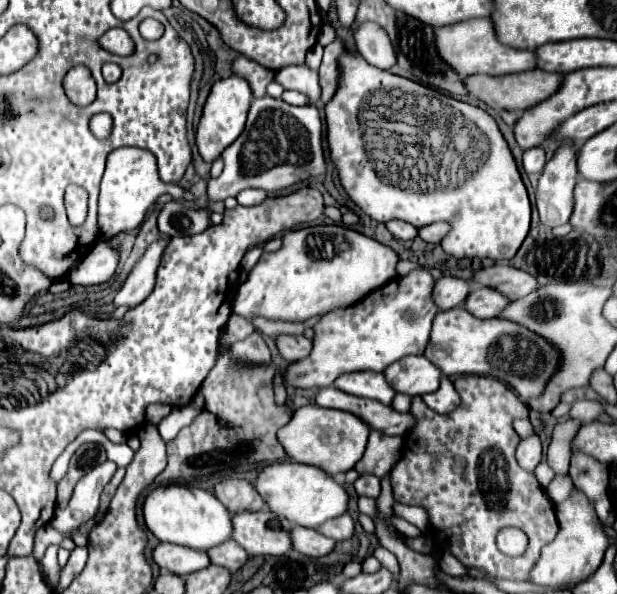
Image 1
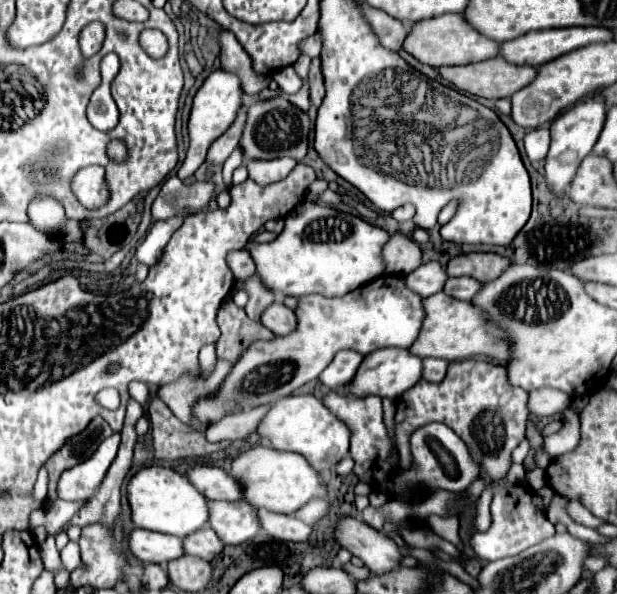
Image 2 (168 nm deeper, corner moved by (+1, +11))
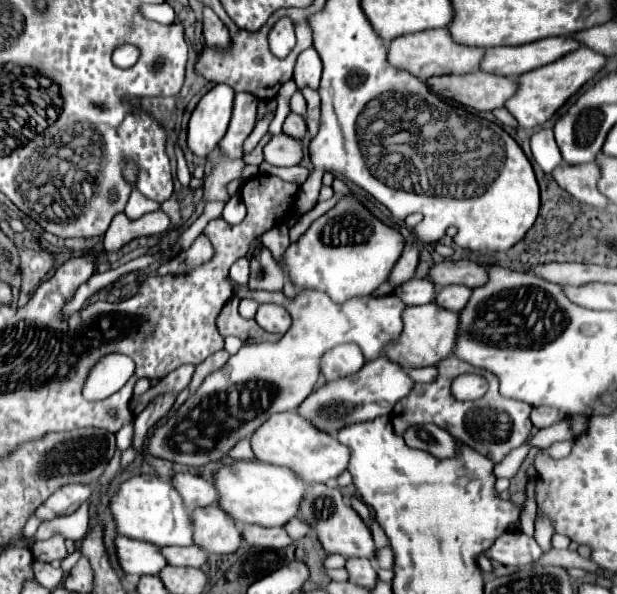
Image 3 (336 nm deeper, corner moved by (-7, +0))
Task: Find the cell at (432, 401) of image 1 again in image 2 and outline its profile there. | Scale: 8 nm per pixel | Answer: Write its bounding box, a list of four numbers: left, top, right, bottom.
[423,358,447,382]

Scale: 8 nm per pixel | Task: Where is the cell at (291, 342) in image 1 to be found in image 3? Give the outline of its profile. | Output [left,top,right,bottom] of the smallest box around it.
[255,303,291,335]

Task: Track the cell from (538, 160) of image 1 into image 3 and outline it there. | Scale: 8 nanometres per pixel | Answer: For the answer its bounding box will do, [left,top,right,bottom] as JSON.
[531,129,563,173]

